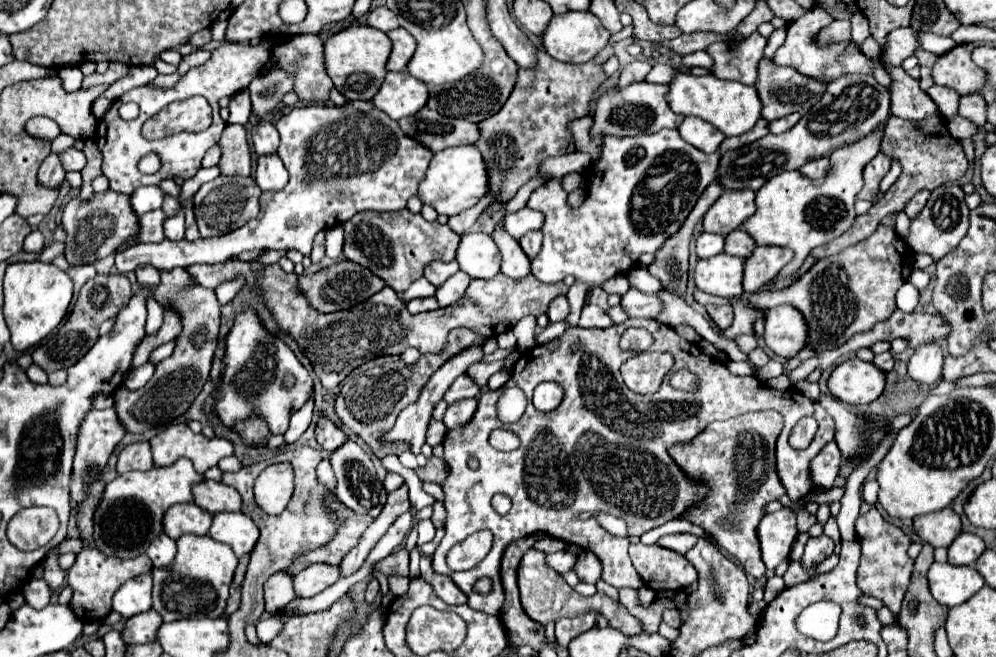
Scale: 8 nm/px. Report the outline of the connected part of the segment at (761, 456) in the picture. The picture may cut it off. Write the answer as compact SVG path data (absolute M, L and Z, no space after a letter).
M749 412L743 418L713 422L689 444L671 448L673 460L677 460L689 476L705 478L711 486L711 494L691 506L683 518L703 526L753 578L765 576L767 570L757 544L757 524L763 518L763 508L767 502L785 494L775 470L775 440L781 428L783 416L779 412Z

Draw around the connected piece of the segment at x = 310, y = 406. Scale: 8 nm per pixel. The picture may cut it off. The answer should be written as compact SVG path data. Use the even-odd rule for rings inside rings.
M314 392L311 393L310 399L296 411L289 420L288 430L283 435L286 444L292 444L310 426L314 410Z

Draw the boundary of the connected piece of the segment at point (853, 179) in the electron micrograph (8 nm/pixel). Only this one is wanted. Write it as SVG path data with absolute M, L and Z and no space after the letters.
M885 124L873 132L873 136L863 138L861 142L853 146L839 148L831 154L831 168L825 178L811 180L803 176L799 170L783 172L775 178L771 178L759 192L757 192L757 212L745 220L743 228L755 238L757 246L787 246L795 252L789 269L780 271L775 282L770 284L769 290L776 291L790 286L794 276L803 260L809 256L809 252L821 244L827 244L839 236L843 236L853 220L855 220L855 196L863 188L863 166L879 152L881 136L883 136Z

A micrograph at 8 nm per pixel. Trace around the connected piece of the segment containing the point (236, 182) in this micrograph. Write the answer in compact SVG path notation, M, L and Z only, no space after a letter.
M219 176L217 180L203 184L195 194L195 216L201 236L209 238L241 228L259 214L259 198L261 198L261 188L253 178Z

